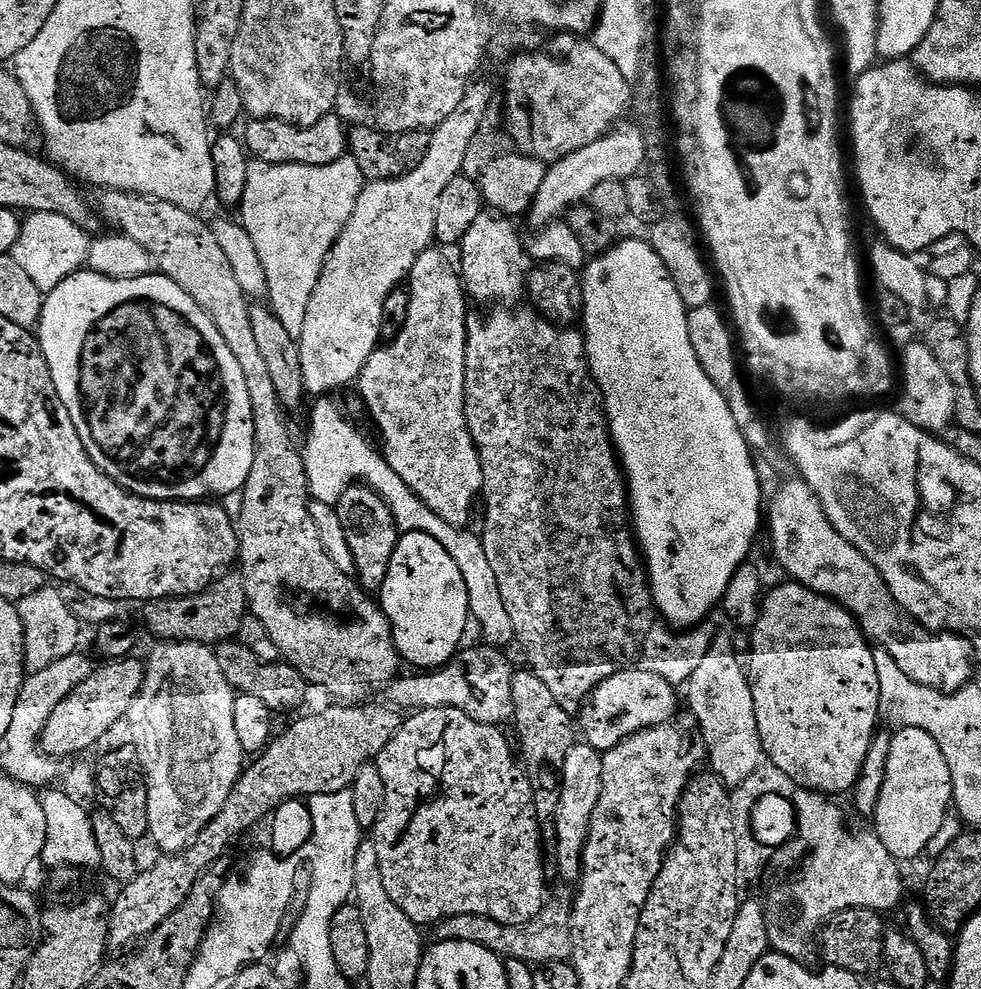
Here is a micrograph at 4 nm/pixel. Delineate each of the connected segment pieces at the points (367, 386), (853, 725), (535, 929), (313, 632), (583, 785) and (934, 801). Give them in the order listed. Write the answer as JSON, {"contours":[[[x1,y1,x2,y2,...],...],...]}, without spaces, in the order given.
{"contours":[[[426,251,418,258,418,262,414,262,410,273,412,297,408,300,408,317,405,318,404,325,401,326,400,333,396,336,396,341,393,344,386,345,387,343,385,343,383,346,377,347,376,351,372,353,372,357,366,362,366,366,358,377,358,385,360,384,358,396,364,401,367,415,372,415,372,420,376,423,381,438,384,439,382,455,394,470,394,474,398,474,398,478,402,478,402,482,406,482,406,486,410,486,410,490,414,490,414,494,418,498,422,498,422,502,426,502,426,506,430,506,430,510,434,510,434,514,438,514,438,518,442,518,455,528,464,528,467,525,468,511,471,510,476,496,478,500,484,487,484,471,480,461,480,451,477,450,474,438,470,434,466,418,466,342,468,341,468,317,470,315,468,304,470,305,470,300,466,295,462,277,454,267,453,261,451,264,442,253,436,251]],[[792,582,793,584,780,584,776,589,769,591,764,597,760,620,756,627,751,629,752,636,752,668,750,664,752,697,756,707,756,717,760,727,760,738,764,742,764,750,767,759,776,763,780,772,785,772,792,780,797,780,797,785,805,789,821,794,836,794,832,792,851,793,860,783,860,777,864,775,864,763,873,740,876,739,882,709,880,707,880,683,878,682,878,666,873,645,866,639,857,619,833,597,816,591,815,588,807,588,805,584]],[[458,914,457,916,448,916,445,920,439,921,435,928,435,939,437,941,457,940,458,942,474,942,478,946,486,946,486,950,490,950,495,956,501,957,508,962,511,962,511,960,521,960,524,964,547,966,571,961,574,956,573,933,571,936,568,930,560,930,564,932,549,932,548,926,544,924,503,924,502,922,494,922,494,918,486,918,478,914]],[[109,188,101,191,100,200,98,199,98,211,105,221,110,220,112,223,120,223,119,231,123,235,129,236,138,242,140,246,146,246,146,250,150,250,150,254,156,258,157,269,163,275,168,276,178,286,182,286,186,290,186,294,190,294,190,298,194,298,194,302,198,302,198,306,202,306,202,310,206,310,206,314,214,322,216,331,222,334,222,338,226,342,226,346,230,346,230,350,234,354,234,358,238,358,238,362,242,366,242,374,246,378,246,390,250,390,250,406,252,407,252,417,254,418,254,434,256,435,256,453,254,454,254,466,250,470,250,478,244,483,242,489,242,497,244,501,240,504,240,520,238,516,238,535,240,537,240,554,238,557,238,569,244,575,243,595,246,597,246,604,250,607,251,615,260,620,266,630,268,637,278,646,281,657,293,668,297,668,304,675,309,685,325,688,332,696,337,696,340,702,364,702,369,699,371,692,387,689,393,680,401,675,402,657,400,651,396,648,396,639,392,636,392,623,388,621,388,616,384,613,384,609,380,607,375,599,372,600,367,591,361,588,359,583,353,577,342,574,341,570,336,567,334,560,330,558,330,554,326,552,326,547,322,546,322,538,318,534,318,526,312,517,312,509,310,507,310,493,308,491,308,478,306,476,306,466,304,465,304,457,298,444,292,441,292,432,288,429,288,420,283,405,280,404,278,394,275,393,273,379,270,378,269,367,266,366,265,359,262,358,261,351,258,350,257,339,254,338,253,327,250,322,250,297,244,293,242,286,238,286,238,278,234,274,234,269,230,267,226,254,222,251,222,246,218,246,218,238,214,238,211,227,207,223,203,224,197,213,187,212,178,206,174,206,165,200,153,200,151,196,139,196,135,192,121,192,119,188]],[[578,742,566,756,561,777,561,802,557,813,556,824,561,843,561,853,571,858,571,868,581,873,584,846,592,829,593,814,601,800,603,778,605,774,603,753,587,742]],[[904,726,897,736,891,737,892,749,888,759,888,773,884,779,884,793,880,796,880,807,874,813,874,831,884,843,886,850,895,856,897,861,912,860,928,848,928,843,944,828,944,819,948,816,948,807,953,807,952,775,946,762,946,754,938,741,920,728]]]}

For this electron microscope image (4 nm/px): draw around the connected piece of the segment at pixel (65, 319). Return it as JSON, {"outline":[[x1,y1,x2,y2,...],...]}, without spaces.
{"outline":[[81,270,63,280,55,290,44,297,44,308,38,317,38,339,50,374,54,378,58,398,62,398,63,403,74,398,78,380,78,352,86,330,94,320,106,320,106,312,114,308,114,304,122,302,122,296,126,300,132,292,130,284,124,284,122,288,122,284,118,282,130,282,130,278,104,276,101,272]]}

